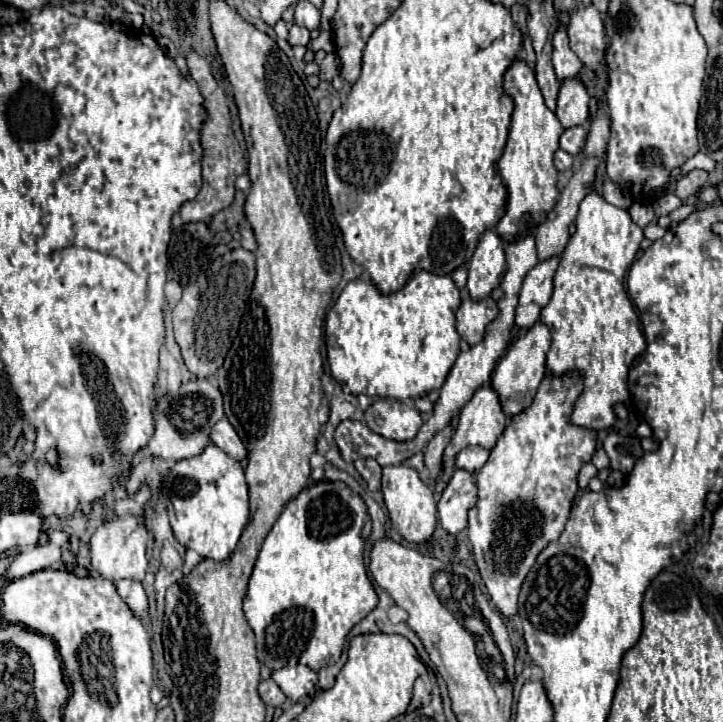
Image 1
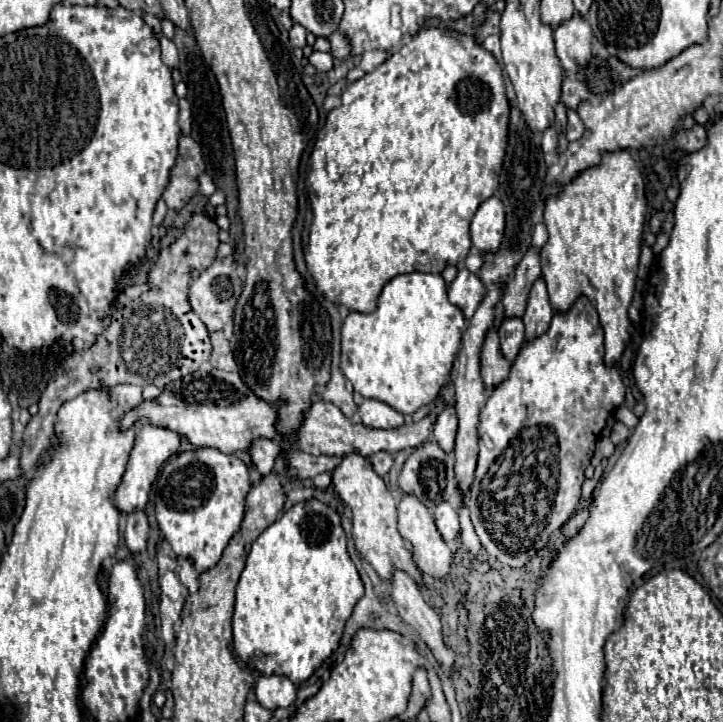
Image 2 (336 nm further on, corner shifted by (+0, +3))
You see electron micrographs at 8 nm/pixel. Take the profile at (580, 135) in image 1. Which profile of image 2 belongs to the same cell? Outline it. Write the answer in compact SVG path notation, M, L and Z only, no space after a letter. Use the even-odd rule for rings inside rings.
M568 110L568 130L566 130L568 142L580 140L582 134L584 134L584 124L582 124L578 112L576 112L576 110Z

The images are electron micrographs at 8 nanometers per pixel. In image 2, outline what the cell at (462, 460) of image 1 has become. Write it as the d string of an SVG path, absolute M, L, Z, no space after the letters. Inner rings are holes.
M448 402L446 408L436 416L436 422L434 422L434 438L444 452L454 450L456 430L458 430L458 418L454 410L454 402Z

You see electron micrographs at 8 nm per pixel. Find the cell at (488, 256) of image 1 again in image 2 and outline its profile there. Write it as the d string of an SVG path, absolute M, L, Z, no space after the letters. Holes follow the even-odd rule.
M498 196L484 200L470 224L472 244L480 248L480 252L494 252L494 248L498 248L498 244L502 242L502 224L502 200L498 200Z

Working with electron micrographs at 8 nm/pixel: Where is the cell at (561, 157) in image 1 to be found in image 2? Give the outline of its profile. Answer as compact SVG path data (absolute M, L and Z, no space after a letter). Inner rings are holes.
M550 126L542 132L542 150L544 152L550 152L550 150L556 150L556 144L558 144L558 136L556 136L556 130Z

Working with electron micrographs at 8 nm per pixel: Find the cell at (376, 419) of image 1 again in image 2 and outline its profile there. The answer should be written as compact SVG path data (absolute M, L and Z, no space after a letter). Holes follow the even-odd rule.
M364 400L358 412L368 428L398 428L404 424L404 416L380 400Z

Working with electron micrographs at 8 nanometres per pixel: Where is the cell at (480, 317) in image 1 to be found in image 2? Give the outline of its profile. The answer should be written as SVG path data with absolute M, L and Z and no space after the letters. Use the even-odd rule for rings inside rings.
M460 266L454 282L448 286L448 298L454 306L462 310L466 320L470 320L470 316L482 302L484 294L486 294L486 288L482 288L482 282L478 280L478 276L472 274L466 266Z

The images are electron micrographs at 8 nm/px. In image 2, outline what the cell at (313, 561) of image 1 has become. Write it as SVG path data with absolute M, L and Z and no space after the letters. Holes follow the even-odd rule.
M318 500L296 504L250 548L236 586L234 652L260 674L278 674L300 684L338 648L342 628L360 598L362 580L348 556L338 512Z

